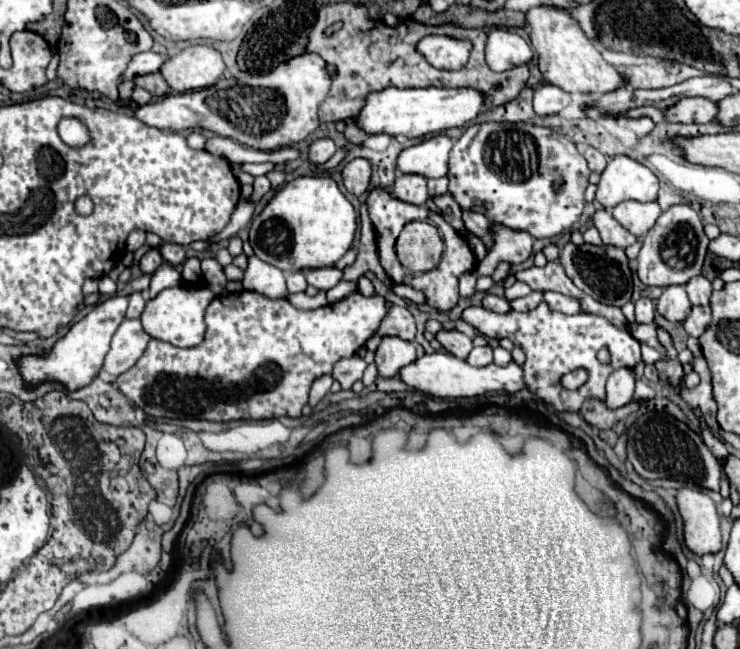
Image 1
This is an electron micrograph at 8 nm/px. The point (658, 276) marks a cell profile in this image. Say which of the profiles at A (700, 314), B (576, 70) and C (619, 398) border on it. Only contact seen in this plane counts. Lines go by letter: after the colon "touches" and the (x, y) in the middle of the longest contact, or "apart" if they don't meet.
A: apart
B: apart
C: apart

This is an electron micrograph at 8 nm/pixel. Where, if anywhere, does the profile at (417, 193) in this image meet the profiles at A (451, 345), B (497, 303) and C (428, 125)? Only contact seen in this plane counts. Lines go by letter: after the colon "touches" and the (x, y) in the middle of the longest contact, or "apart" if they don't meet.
A: apart
B: apart
C: apart

